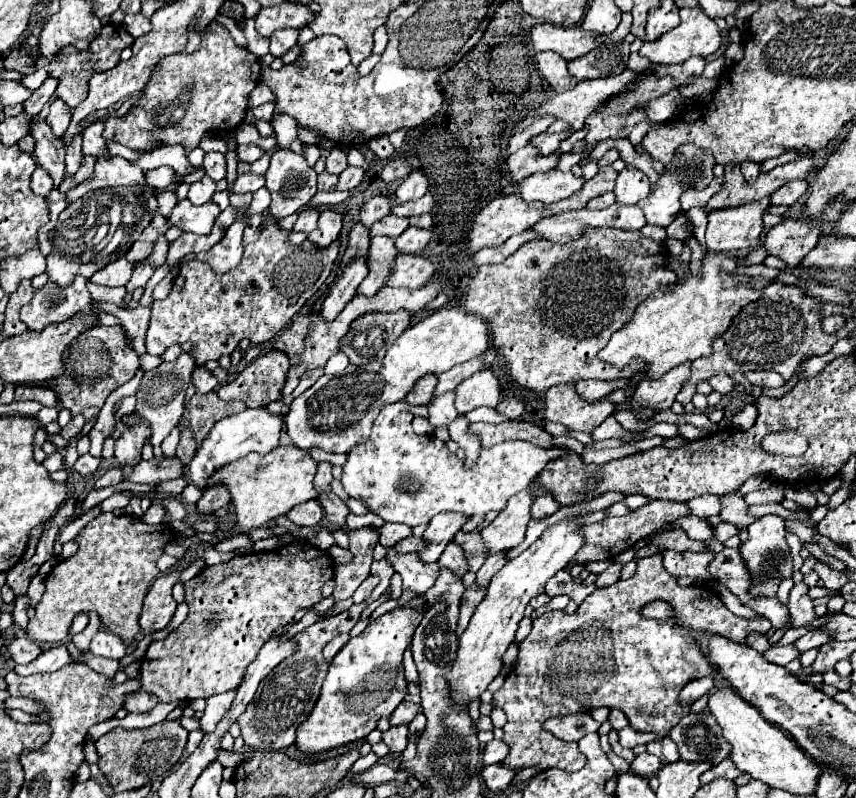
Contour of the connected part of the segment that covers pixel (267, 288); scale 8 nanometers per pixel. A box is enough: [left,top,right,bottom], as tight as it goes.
[145,213,341,365]

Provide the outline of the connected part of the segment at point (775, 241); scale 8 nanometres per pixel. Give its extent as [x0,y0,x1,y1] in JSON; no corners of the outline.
[765,219,821,267]

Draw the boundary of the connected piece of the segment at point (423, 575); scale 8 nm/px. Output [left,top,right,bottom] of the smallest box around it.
[387,547,439,595]

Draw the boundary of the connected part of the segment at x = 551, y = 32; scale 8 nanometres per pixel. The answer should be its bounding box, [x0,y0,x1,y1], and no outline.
[531,23,597,61]

